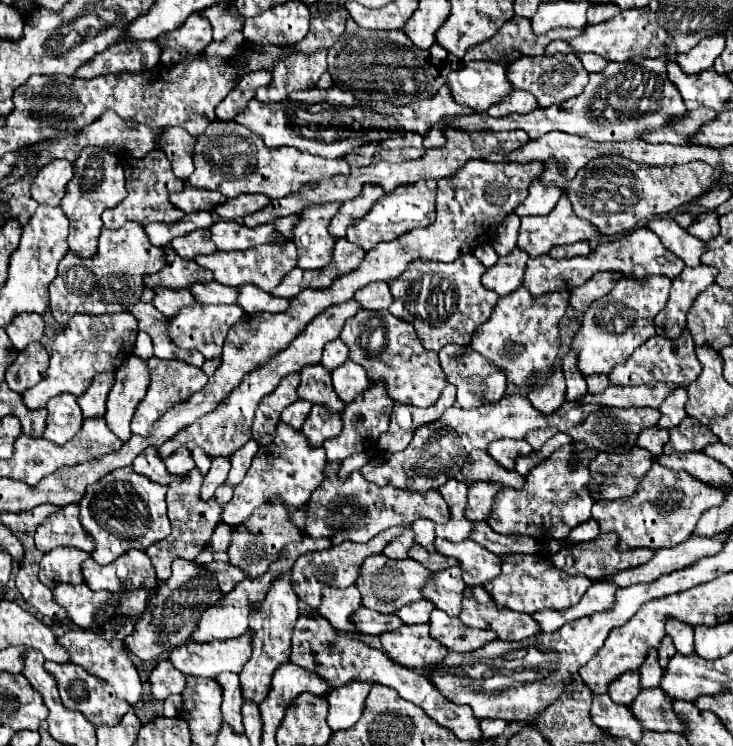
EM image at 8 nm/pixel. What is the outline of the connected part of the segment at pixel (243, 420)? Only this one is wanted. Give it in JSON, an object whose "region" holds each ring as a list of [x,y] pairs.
{"region":[[[348,300],[344,304],[338,304],[338,306],[330,306],[324,314],[316,316],[284,350],[280,350],[278,354],[274,354],[264,366],[258,366],[254,368],[252,372],[244,374],[242,382],[230,392],[230,396],[226,396],[212,412],[208,412],[208,416],[202,416],[200,420],[196,420],[194,424],[190,424],[188,428],[182,428],[172,440],[168,440],[166,444],[162,444],[158,448],[158,458],[160,460],[166,460],[172,452],[176,452],[180,446],[188,448],[188,450],[194,450],[194,448],[202,448],[208,456],[232,456],[238,448],[242,448],[244,442],[248,442],[252,436],[250,436],[250,428],[252,428],[252,420],[254,420],[254,410],[258,406],[258,402],[274,392],[274,388],[280,384],[280,380],[286,376],[286,374],[292,374],[292,372],[300,372],[304,366],[314,366],[320,362],[320,356],[322,356],[322,348],[326,342],[338,338],[344,322],[354,316],[358,312],[360,304],[356,304],[356,300]]]}

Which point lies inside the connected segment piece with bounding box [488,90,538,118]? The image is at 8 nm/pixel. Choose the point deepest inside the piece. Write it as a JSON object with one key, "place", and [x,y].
{"place":[520,101]}

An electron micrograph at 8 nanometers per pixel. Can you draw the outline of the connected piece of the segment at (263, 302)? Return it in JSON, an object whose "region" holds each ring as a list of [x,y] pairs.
{"region":[[[246,284],[240,288],[240,300],[246,314],[258,314],[258,312],[286,312],[290,308],[292,298],[280,298],[272,296],[252,284]]]}

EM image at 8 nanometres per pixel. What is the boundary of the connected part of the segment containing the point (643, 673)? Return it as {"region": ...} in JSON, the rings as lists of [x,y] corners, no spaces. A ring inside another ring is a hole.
{"region":[[[648,652],[644,664],[640,666],[640,686],[642,688],[654,688],[662,680],[662,668],[658,664],[658,652]]]}

